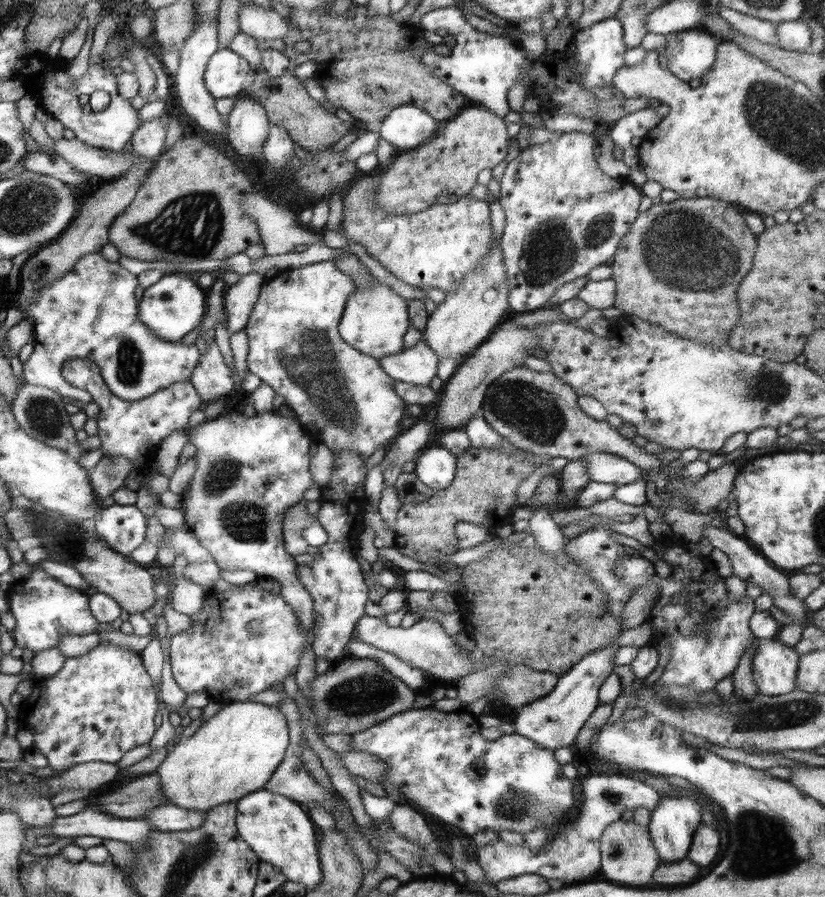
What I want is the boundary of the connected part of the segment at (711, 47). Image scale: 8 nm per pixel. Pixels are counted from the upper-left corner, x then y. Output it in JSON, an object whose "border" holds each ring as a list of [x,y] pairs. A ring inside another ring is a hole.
{"border":[[[690,29],[669,35],[662,54],[669,61],[668,70],[687,83],[702,78],[716,61],[720,40],[706,30]]]}

